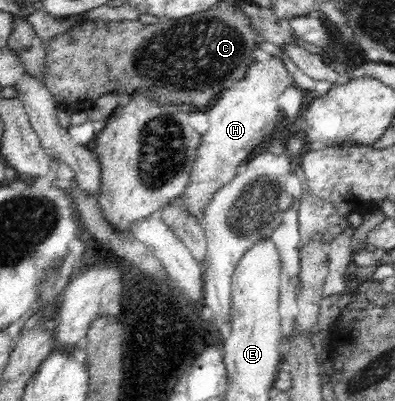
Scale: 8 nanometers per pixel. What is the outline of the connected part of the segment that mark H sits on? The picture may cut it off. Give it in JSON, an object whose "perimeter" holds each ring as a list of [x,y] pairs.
{"perimeter":[[[273,56],[271,61],[255,61],[245,71],[241,81],[235,81],[229,89],[220,93],[211,107],[205,110],[209,126],[200,137],[200,146],[190,171],[190,180],[180,196],[184,208],[192,217],[203,224],[203,209],[211,199],[225,187],[255,153],[267,135],[273,133],[281,117],[277,98],[286,87],[294,83],[282,59]]]}

